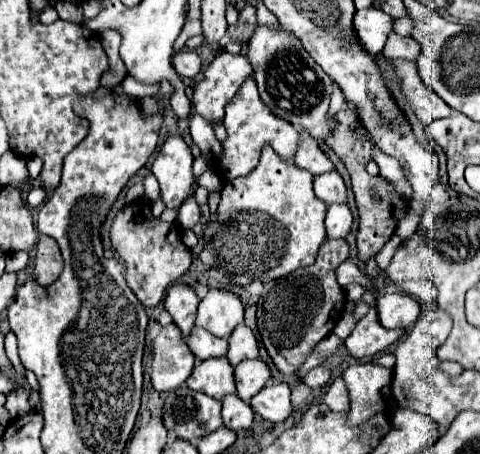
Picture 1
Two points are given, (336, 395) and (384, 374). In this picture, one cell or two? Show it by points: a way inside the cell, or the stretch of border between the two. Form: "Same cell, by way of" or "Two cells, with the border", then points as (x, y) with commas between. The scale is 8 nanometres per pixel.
Two cells, with the border (342, 376), (344, 378), (345, 384), (347, 385), (350, 398), (350, 408), (348, 411)

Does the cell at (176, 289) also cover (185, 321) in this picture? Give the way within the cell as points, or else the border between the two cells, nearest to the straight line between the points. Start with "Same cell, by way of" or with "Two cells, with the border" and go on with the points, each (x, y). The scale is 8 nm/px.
Same cell, by way of (183, 323)

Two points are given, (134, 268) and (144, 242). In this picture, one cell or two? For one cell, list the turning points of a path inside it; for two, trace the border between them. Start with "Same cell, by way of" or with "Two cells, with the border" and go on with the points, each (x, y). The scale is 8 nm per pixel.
Same cell, by way of (131, 263)

